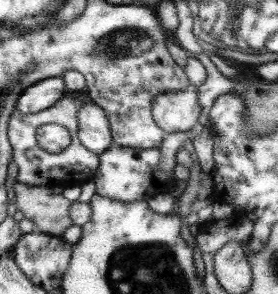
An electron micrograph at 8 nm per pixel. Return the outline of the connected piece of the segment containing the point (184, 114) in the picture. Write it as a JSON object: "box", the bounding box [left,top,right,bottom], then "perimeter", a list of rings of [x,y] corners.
{"box":[150,83,200,134],"perimeter":[[[188,83],[184,89],[154,96],[150,111],[154,123],[165,134],[188,132],[200,116],[196,86]]]}

